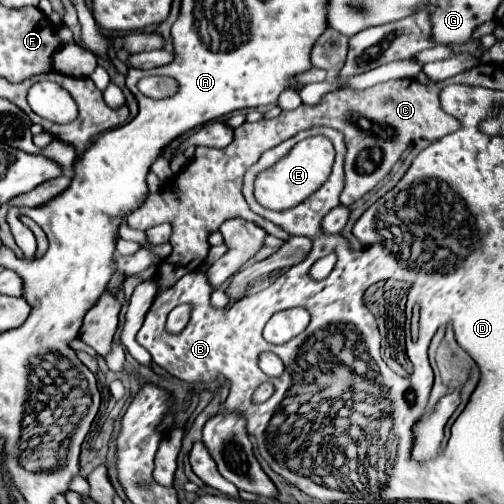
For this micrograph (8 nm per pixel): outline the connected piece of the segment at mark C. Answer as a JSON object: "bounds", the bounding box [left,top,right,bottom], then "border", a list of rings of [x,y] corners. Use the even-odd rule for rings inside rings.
{"bounds":[127,79,461,291],"border":[[[391,79],[363,91],[341,89],[325,95],[317,105],[299,105],[293,111],[281,111],[281,115],[275,119],[243,123],[235,129],[235,139],[225,149],[197,147],[191,163],[177,175],[177,183],[167,185],[155,195],[149,195],[145,203],[127,217],[129,227],[141,231],[147,231],[149,227],[165,221],[173,225],[173,253],[159,265],[159,289],[163,291],[163,287],[169,287],[175,279],[195,271],[203,263],[209,251],[207,237],[209,233],[217,231],[225,219],[241,217],[263,227],[269,235],[281,239],[291,237],[285,229],[275,227],[275,223],[255,215],[241,193],[245,171],[261,157],[263,151],[309,127],[337,129],[339,133],[343,133],[347,143],[347,155],[343,165],[345,187],[339,197],[341,205],[347,207],[361,199],[365,193],[369,193],[391,171],[401,153],[415,139],[437,141],[461,127],[455,117],[449,117],[441,109],[439,93],[441,85],[427,87],[415,79],[395,79],[395,85]]]}

